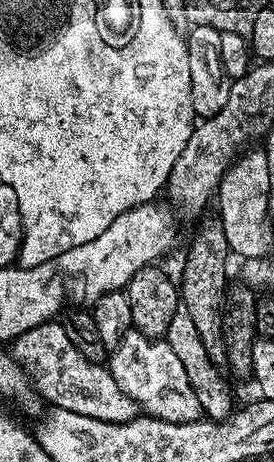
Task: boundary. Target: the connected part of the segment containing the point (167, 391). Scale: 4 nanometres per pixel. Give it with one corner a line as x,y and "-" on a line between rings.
129,330
110,352
109,370
121,393
129,396
136,408
150,418
164,419
170,423
193,423
200,418
201,410
192,395
189,376
166,338
151,339
139,331

